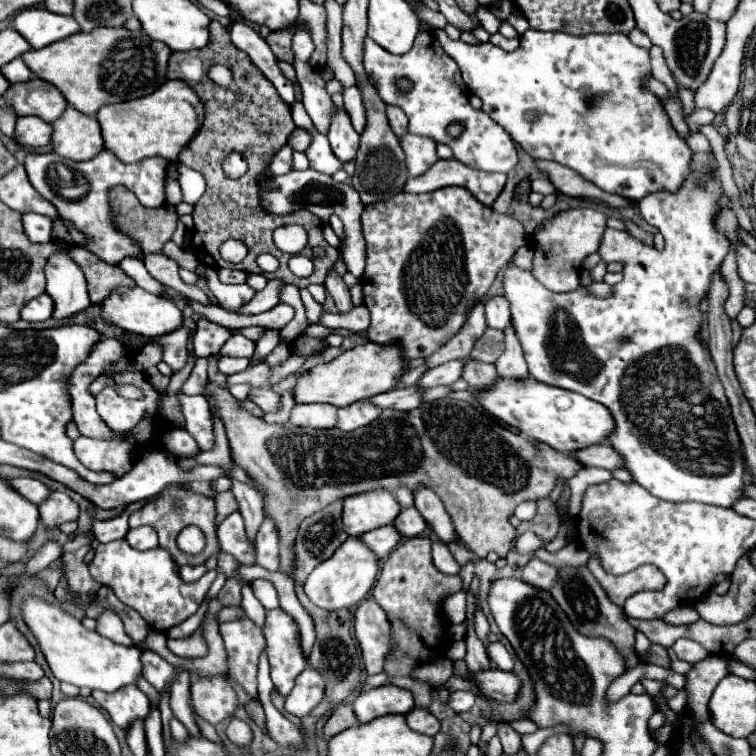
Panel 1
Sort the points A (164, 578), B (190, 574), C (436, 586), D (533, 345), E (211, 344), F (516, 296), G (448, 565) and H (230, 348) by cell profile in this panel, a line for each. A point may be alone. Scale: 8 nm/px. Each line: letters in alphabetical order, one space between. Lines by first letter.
A
B
C
D F
E
G
H

